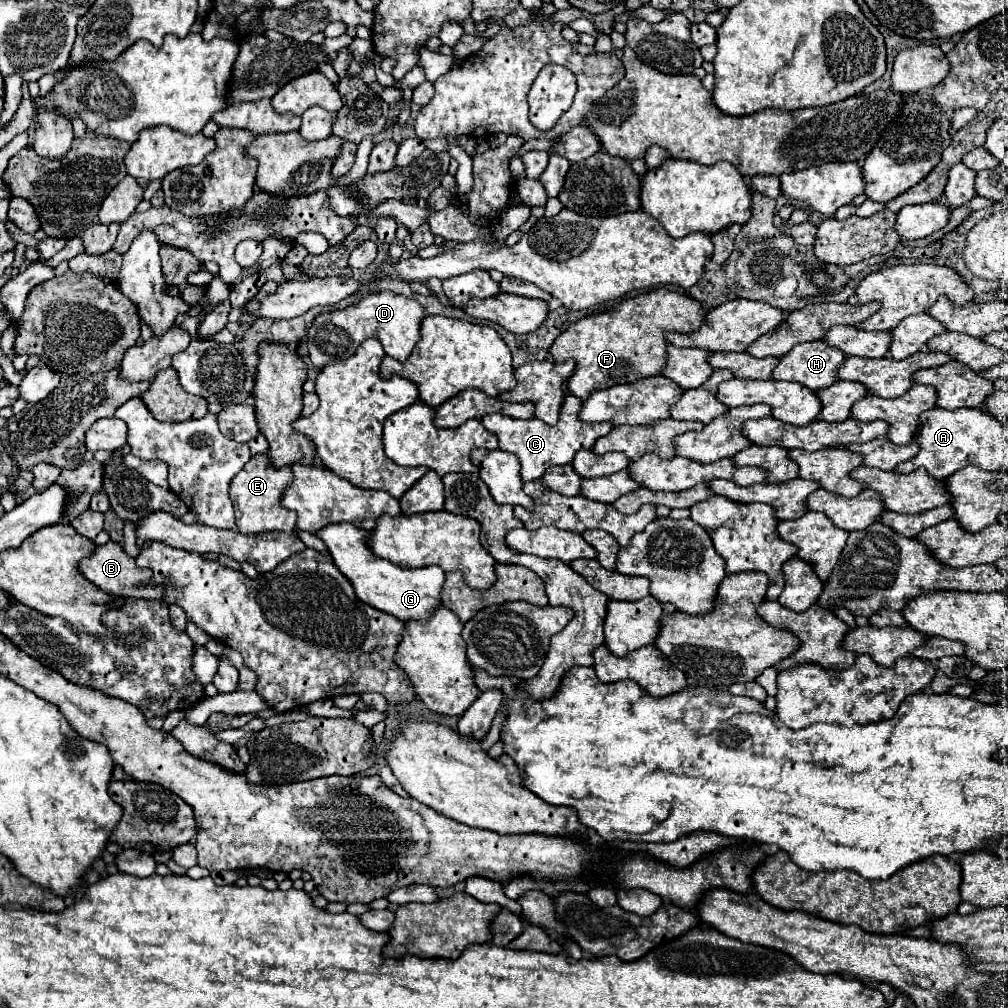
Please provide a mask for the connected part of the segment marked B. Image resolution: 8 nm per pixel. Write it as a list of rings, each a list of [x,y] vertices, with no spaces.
[[[108,541],[106,545],[96,547],[94,555],[92,557],[86,557],[80,563],[80,571],[96,587],[100,587],[102,591],[108,591],[112,595],[118,595],[118,597],[144,597],[144,599],[160,599],[160,597],[164,597],[166,585],[152,587],[148,583],[150,581],[150,571],[136,567],[134,559],[118,543],[114,543],[114,541]]]

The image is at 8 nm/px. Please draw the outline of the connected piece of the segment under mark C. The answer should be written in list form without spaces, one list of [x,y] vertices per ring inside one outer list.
[[[568,395],[564,399],[564,405],[562,405],[562,411],[560,411],[560,421],[558,425],[550,427],[546,425],[544,421],[540,419],[514,419],[514,417],[508,417],[508,415],[502,415],[502,413],[496,413],[496,415],[486,415],[482,417],[482,425],[496,433],[498,435],[498,441],[500,441],[500,449],[502,451],[508,451],[508,453],[514,453],[522,465],[520,469],[520,477],[522,481],[538,481],[542,479],[542,475],[546,473],[546,469],[554,467],[554,465],[566,465],[572,461],[572,457],[576,455],[576,451],[580,449],[592,449],[596,439],[608,435],[612,431],[612,423],[610,421],[604,421],[604,423],[586,423],[578,417],[582,409],[582,399],[574,397],[574,395]]]

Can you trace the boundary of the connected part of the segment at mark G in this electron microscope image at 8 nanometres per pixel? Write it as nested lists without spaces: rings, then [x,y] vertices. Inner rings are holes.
[[[348,523],[326,525],[316,535],[326,543],[336,567],[350,579],[356,597],[362,603],[380,609],[384,613],[390,613],[404,623],[406,621],[426,623],[436,613],[436,609],[442,607],[442,585],[446,581],[446,573],[436,565],[422,569],[404,569],[392,565],[390,561],[376,557],[372,549],[368,549],[368,531]]]

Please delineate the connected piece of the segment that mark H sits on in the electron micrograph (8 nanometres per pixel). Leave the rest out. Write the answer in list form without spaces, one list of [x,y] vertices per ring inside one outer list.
[[[822,339],[800,343],[790,353],[780,357],[778,367],[774,369],[772,379],[796,381],[820,391],[838,381],[838,369],[842,367],[846,355],[824,343]]]

